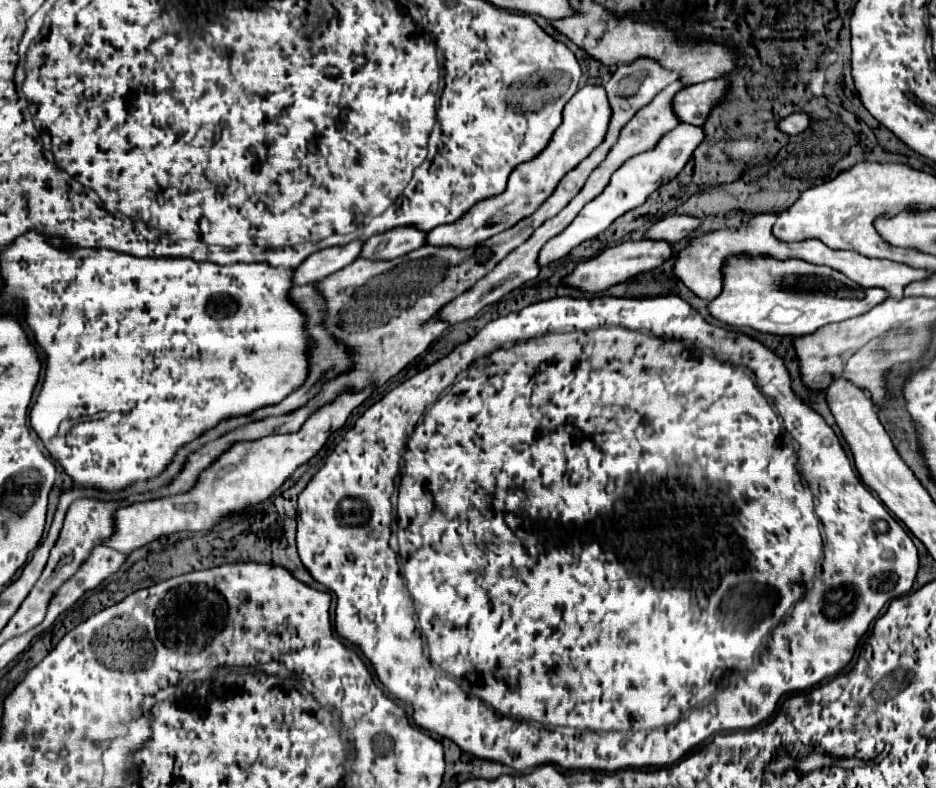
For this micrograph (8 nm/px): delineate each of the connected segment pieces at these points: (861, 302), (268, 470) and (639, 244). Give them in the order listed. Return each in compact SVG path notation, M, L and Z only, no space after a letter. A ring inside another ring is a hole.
M733 256L725 268L725 282L723 292L717 300L709 302L709 312L723 324L735 328L755 328L767 334L779 336L805 336L813 334L825 324L843 322L849 318L857 318L877 304L885 302L889 292L885 288L863 288L843 276L841 272L807 264L803 260L771 260L771 258L745 258ZM775 308L797 308L799 318L789 324L777 324L769 320L769 312Z
M371 390L345 392L329 406L317 410L299 432L287 436L267 436L255 442L239 442L217 458L199 478L197 486L185 494L131 504L115 514L115 536L107 546L131 554L133 550L175 532L207 532L233 512L243 512L265 502L299 466L309 462L325 446L331 432L339 430L353 408L357 408Z
M629 240L619 246L603 250L599 256L591 258L591 260L579 262L575 272L569 278L565 278L565 284L579 288L583 292L597 294L597 292L603 292L603 290L619 284L619 282L625 282L631 276L659 268L671 256L673 256L673 244L667 240Z

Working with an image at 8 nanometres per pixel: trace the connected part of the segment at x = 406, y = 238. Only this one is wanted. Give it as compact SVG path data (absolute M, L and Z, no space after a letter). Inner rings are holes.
M399 226L399 228L387 230L383 234L371 236L363 244L361 256L393 260L395 256L405 256L407 252L421 248L425 244L425 240L427 240L427 232L423 232L415 226Z

